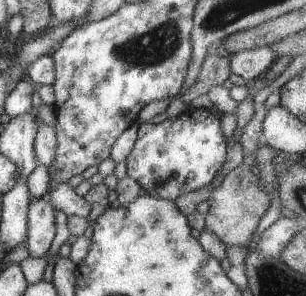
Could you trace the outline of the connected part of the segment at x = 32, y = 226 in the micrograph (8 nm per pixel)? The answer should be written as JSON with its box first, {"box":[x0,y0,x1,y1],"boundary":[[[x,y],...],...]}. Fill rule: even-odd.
{"box":[25,197,55,257],"boundary":[[[47,197],[31,199],[28,205],[25,249],[28,257],[43,257],[55,235],[55,208]]]}

